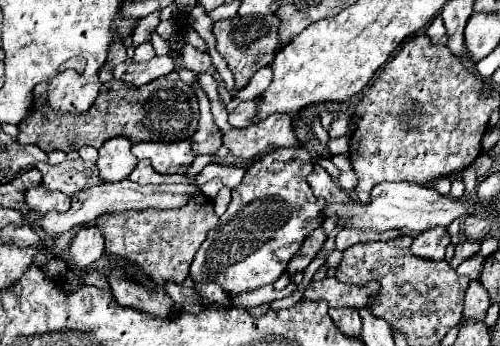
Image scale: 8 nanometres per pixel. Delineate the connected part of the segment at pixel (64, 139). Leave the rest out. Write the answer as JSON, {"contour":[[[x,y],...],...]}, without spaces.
{"contour":[[[172,71],[166,77],[158,77],[154,83],[146,83],[138,89],[120,83],[118,79],[112,79],[102,85],[94,105],[84,115],[56,115],[54,111],[46,109],[45,87],[47,87],[46,83],[43,85],[40,83],[34,88],[35,104],[32,115],[22,125],[18,125],[20,135],[16,141],[22,145],[38,145],[46,153],[54,149],[70,153],[70,151],[78,151],[84,145],[100,149],[104,141],[118,135],[128,137],[132,143],[186,141],[198,129],[200,117],[198,117],[196,95],[188,89],[188,85],[182,83],[176,71]]]}

